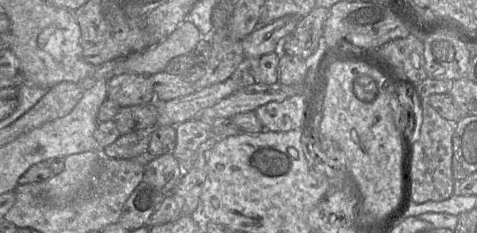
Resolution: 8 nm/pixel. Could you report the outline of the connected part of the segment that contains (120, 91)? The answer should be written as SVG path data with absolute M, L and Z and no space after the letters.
M133 73L119 74L108 80L108 99L116 101L121 108L156 101L149 76Z

